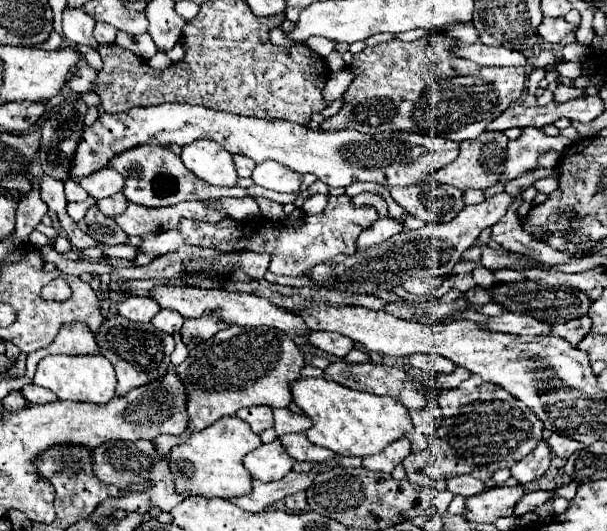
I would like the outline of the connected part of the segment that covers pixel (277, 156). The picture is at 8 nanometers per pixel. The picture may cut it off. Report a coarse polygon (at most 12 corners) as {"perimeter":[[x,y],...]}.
{"perimeter":[[200,105],[102,113],[78,183],[138,145],[212,139],[328,187],[426,181],[460,145],[420,133],[310,131]]}

